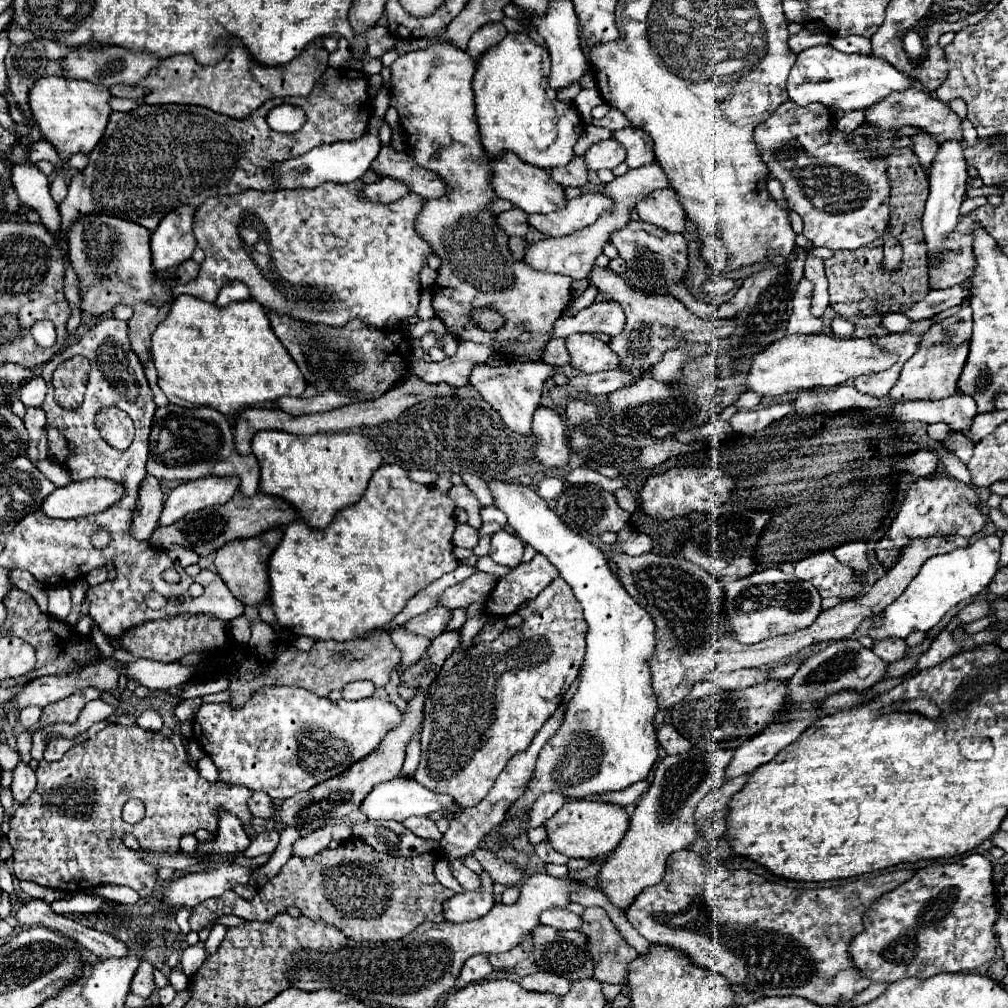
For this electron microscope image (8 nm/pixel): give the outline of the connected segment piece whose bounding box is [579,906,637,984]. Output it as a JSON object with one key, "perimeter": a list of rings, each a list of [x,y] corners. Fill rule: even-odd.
{"perimeter":[[[585,908],[581,918],[583,924],[579,932],[587,936],[587,950],[595,960],[593,978],[599,982],[621,984],[627,976],[627,964],[637,958],[635,948],[619,936],[603,908]]]}

